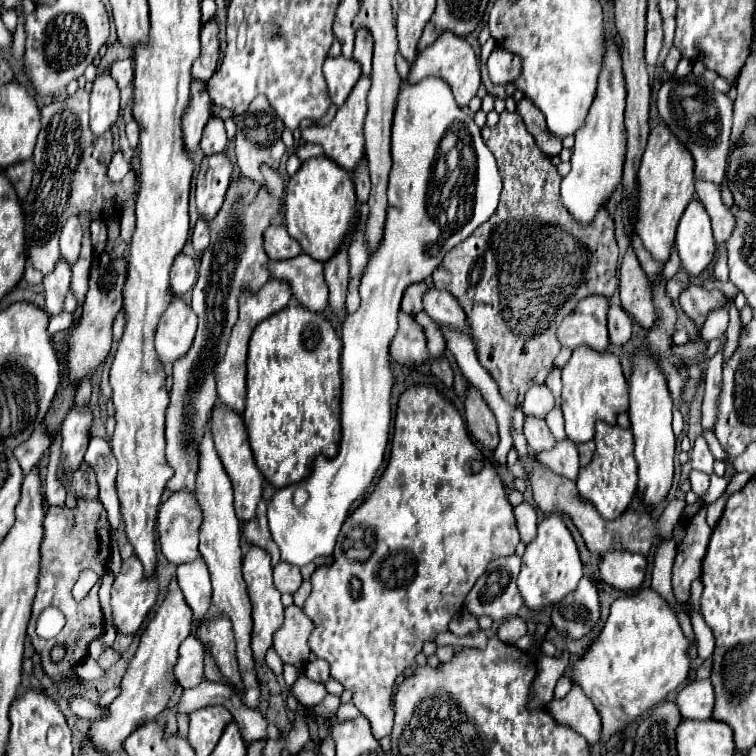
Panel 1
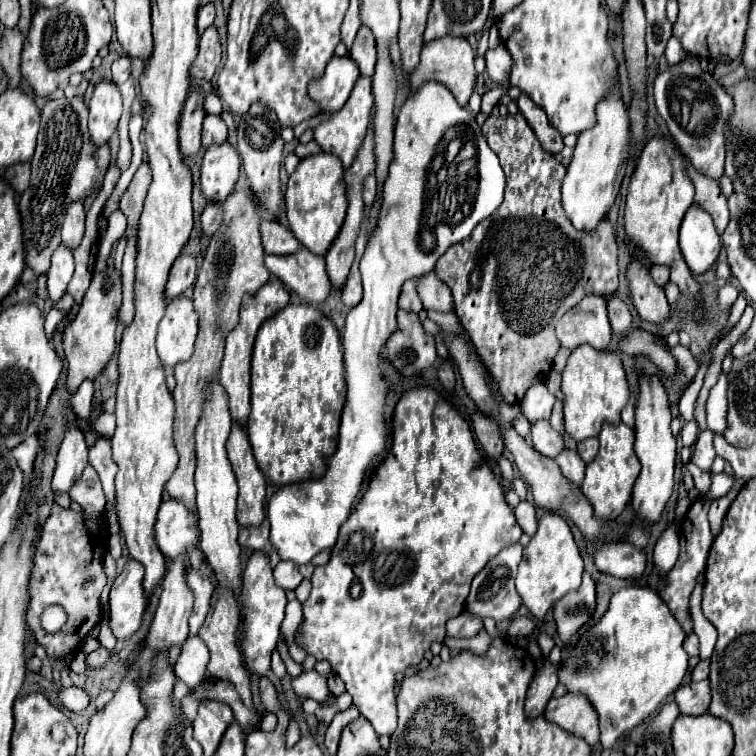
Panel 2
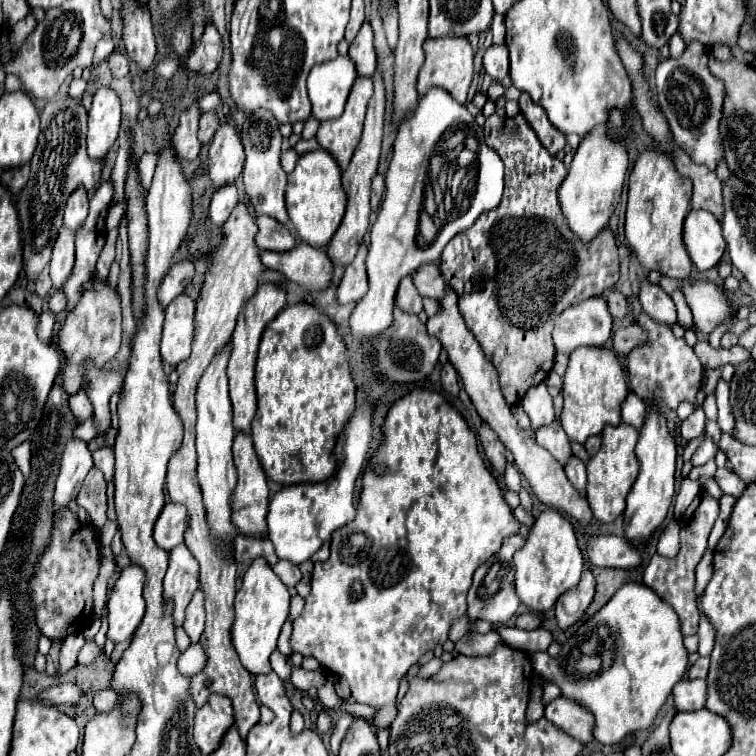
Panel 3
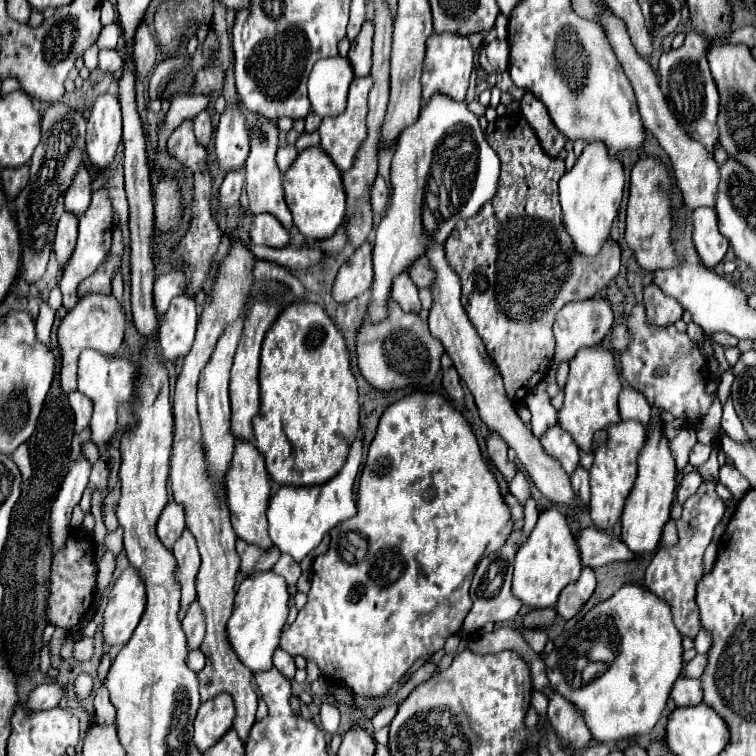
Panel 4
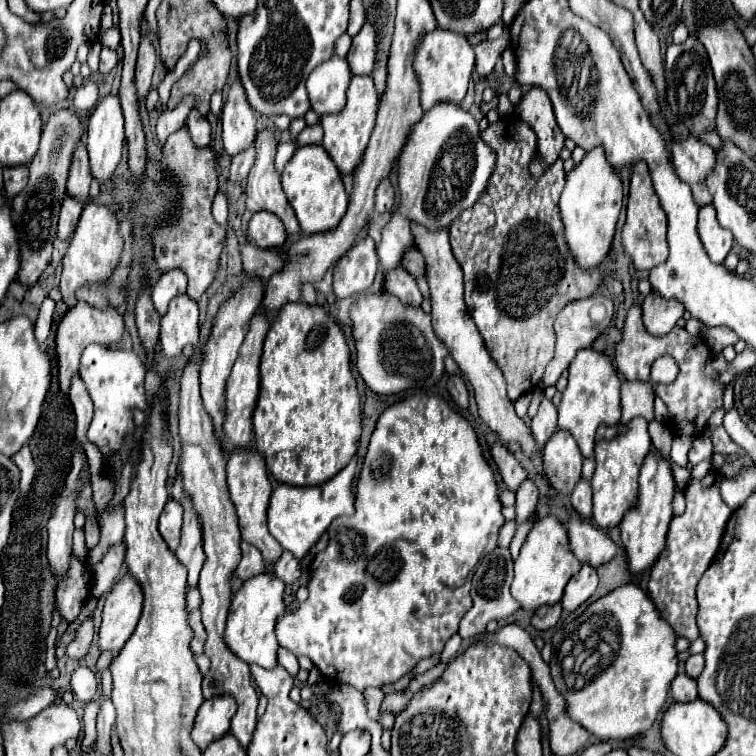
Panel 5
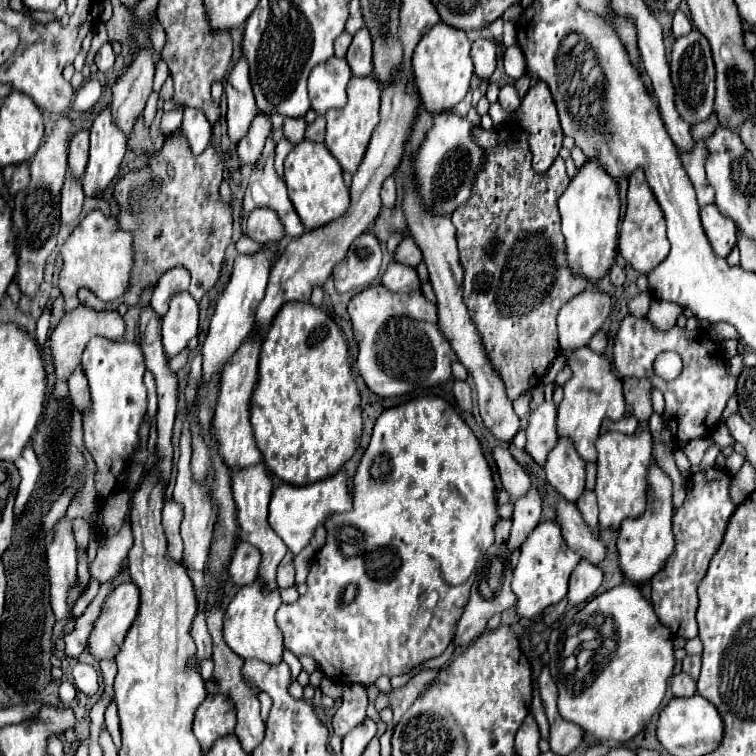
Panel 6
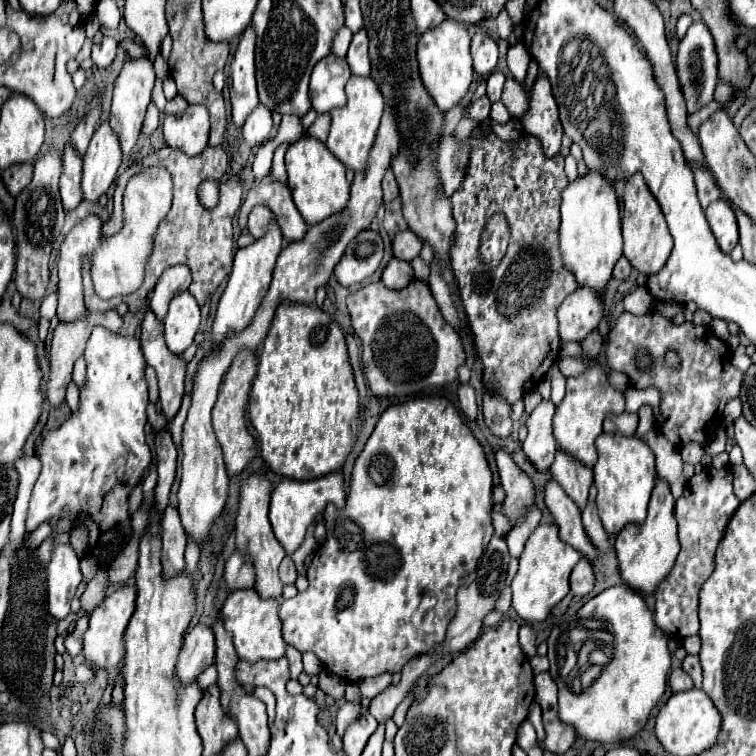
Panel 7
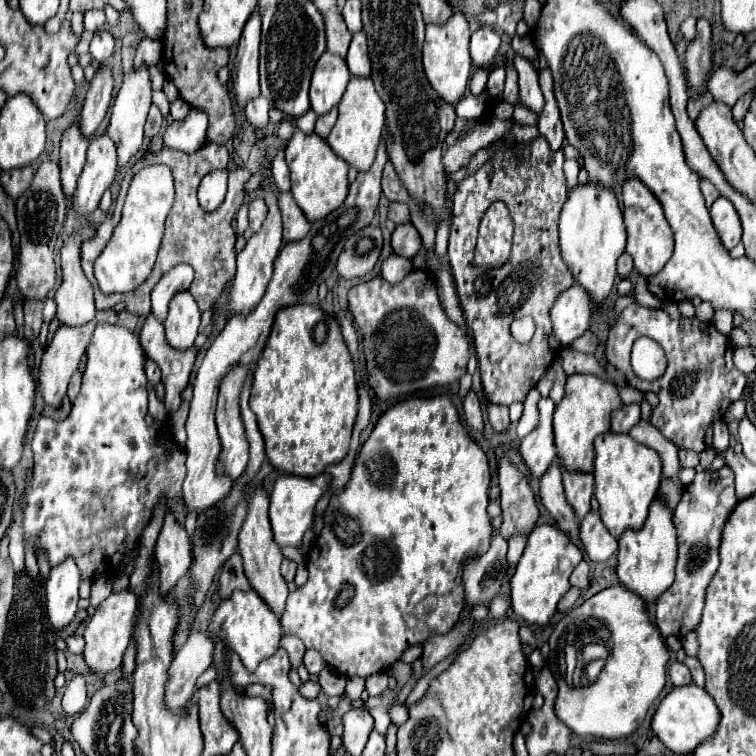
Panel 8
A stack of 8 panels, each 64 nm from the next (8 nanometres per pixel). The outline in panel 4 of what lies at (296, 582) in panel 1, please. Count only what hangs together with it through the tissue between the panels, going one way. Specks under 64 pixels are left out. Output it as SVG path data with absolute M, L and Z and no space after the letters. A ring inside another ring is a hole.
M282 554L280 560L274 564L272 572L280 574L280 576L286 580L288 586L294 586L296 580L300 578L300 566L298 566L290 556L284 556L284 554Z

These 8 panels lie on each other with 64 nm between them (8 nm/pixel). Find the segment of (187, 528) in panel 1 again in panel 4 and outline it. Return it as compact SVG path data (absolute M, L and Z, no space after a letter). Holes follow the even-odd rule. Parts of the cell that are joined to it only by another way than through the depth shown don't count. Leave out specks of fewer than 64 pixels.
M168 502L166 508L160 514L158 526L156 526L156 534L160 538L160 542L166 548L172 548L172 544L182 536L186 524L184 524L184 506L176 504L176 502Z

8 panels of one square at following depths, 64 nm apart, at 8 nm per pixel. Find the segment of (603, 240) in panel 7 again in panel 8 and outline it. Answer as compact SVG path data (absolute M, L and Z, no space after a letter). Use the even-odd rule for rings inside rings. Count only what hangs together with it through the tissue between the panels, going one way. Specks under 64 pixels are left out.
M596 182L576 184L574 188L570 188L568 200L566 200L562 214L560 214L560 252L562 252L562 260L572 270L574 280L590 292L590 296L596 304L602 304L608 298L610 290L614 288L616 260L624 252L624 246L626 246L626 230L624 230L622 212L620 212L620 206L618 206L614 192L610 188L602 188Z

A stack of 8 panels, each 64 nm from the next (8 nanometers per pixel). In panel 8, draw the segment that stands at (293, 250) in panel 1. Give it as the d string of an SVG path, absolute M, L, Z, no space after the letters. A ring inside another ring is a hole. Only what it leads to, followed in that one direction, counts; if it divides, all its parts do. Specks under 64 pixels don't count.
M252 200L250 202L250 212L248 212L248 218L250 218L250 230L252 232L258 232L262 228L262 222L264 218L268 216L268 206L264 200Z

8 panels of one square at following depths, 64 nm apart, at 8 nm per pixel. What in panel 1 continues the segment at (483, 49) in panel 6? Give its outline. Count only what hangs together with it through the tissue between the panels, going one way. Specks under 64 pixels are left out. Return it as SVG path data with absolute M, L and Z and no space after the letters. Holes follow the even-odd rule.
M496 46L488 58L488 72L490 72L490 80L494 84L508 84L518 80L518 76L522 74L522 60L520 56Z

